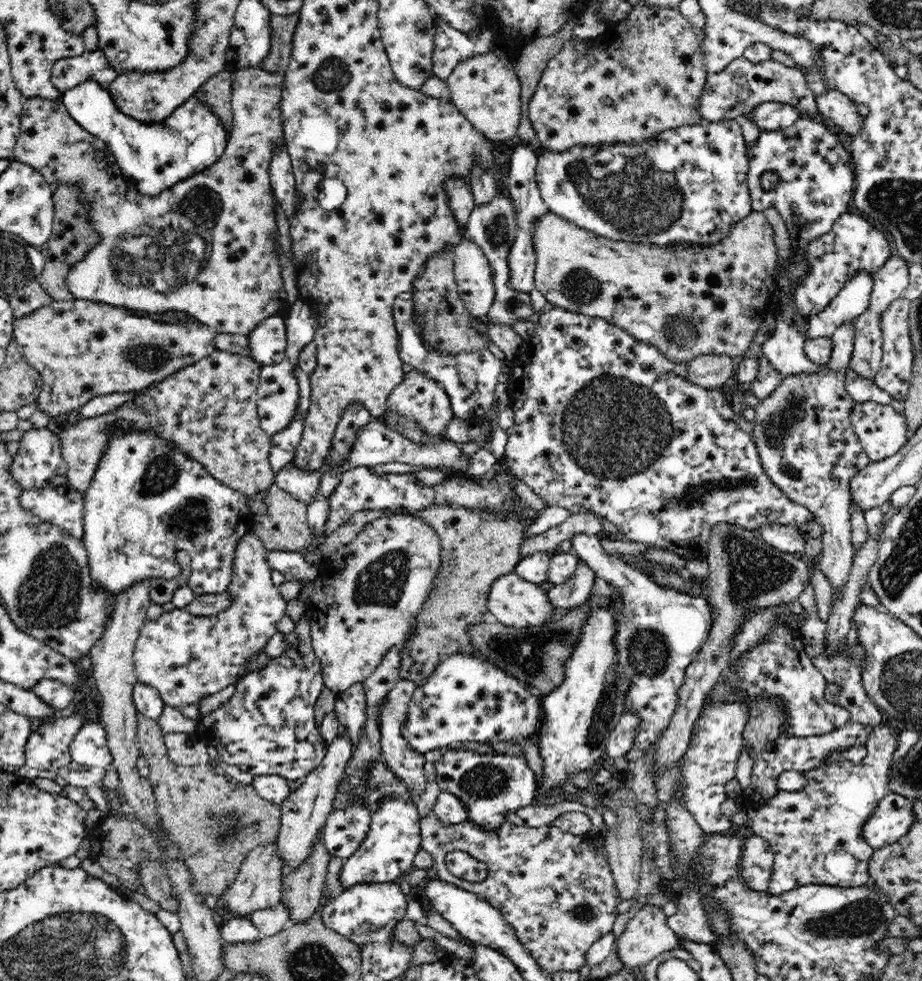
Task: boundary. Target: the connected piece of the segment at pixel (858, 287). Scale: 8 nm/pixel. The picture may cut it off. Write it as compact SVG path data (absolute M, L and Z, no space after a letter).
M865 270L854 274L822 313L807 319L807 338L831 337L844 323L854 322L868 310L872 288L873 277Z

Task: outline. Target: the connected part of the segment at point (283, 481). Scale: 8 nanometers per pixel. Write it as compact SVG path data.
M292 462L275 473L275 483L278 488L288 492L296 500L308 505L314 500L314 496L318 492L320 471L303 472L303 470L295 468L295 464Z

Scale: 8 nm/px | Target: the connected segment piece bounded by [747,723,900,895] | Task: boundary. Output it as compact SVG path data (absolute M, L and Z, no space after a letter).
M888 724L877 725L872 729L865 744L866 756L860 762L836 760L826 768L814 768L806 771L808 785L798 792L782 790L769 804L758 810L747 810L749 824L748 833L765 838L774 853L773 871L767 891L773 895L798 888L802 885L818 884L840 887L865 886L869 881L867 862L874 852L862 838L863 824L872 816L879 800L886 796L888 770L890 761L896 750L898 734Z

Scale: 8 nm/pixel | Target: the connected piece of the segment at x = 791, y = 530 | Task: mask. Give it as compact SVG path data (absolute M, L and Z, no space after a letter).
M764 524L757 533L766 544L782 552L799 555L805 547L804 537L795 527L783 524Z

